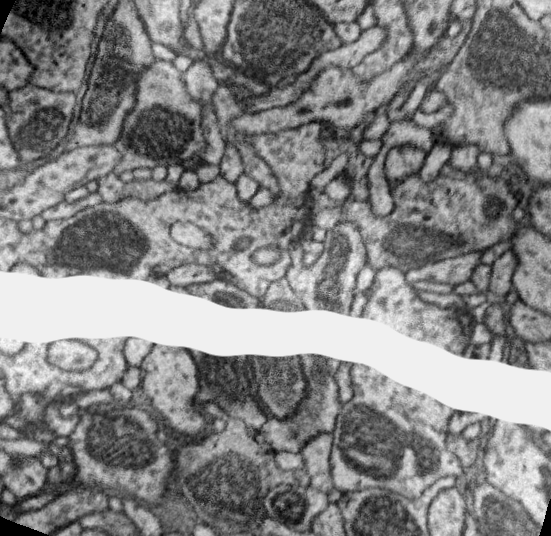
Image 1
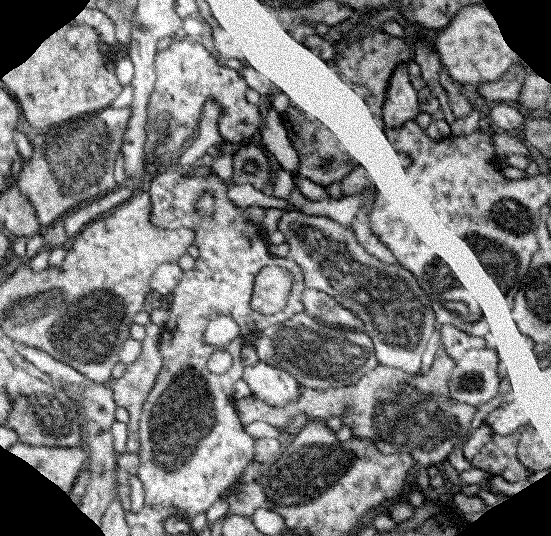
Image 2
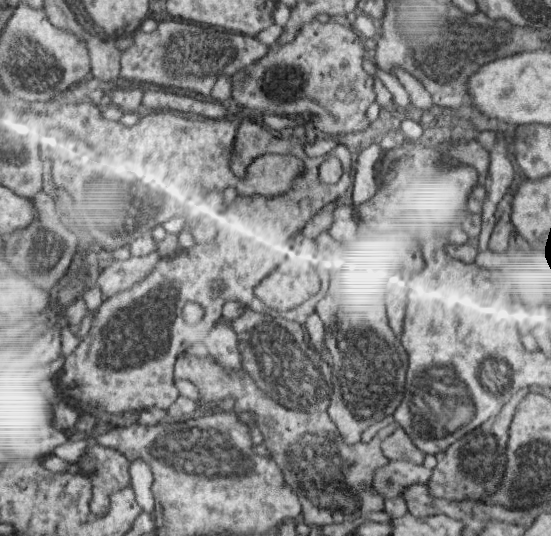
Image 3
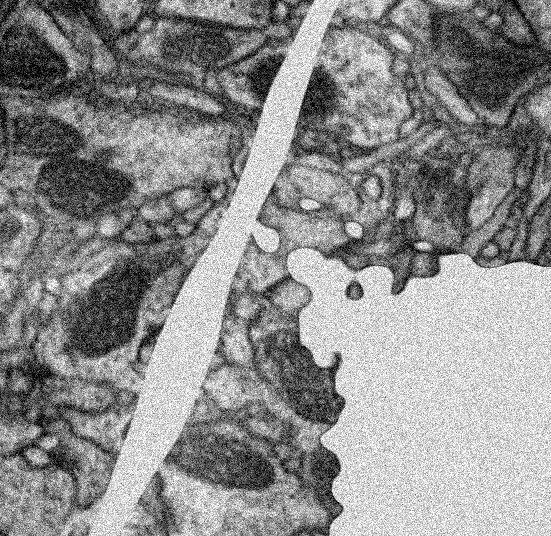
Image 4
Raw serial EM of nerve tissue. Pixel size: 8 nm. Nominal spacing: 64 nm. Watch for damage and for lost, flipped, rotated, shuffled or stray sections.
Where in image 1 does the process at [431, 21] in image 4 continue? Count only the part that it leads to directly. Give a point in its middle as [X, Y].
[464, 7]

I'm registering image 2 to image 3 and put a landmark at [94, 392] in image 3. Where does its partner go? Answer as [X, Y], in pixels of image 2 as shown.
[184, 489]

